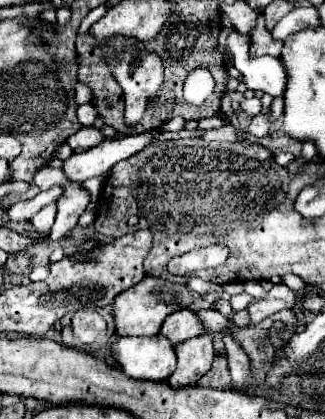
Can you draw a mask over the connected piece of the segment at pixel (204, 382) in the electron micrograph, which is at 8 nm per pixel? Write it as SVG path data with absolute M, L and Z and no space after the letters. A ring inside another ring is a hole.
M226 351L216 353L212 369L204 375L204 379L200 379L196 385L200 387L218 387L218 389L232 389L232 377L228 371L228 363L226 363Z

